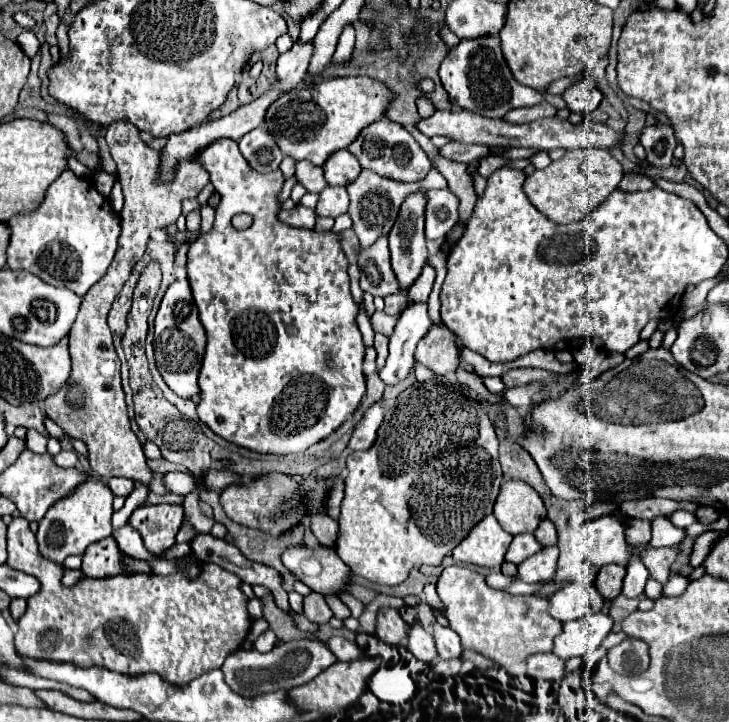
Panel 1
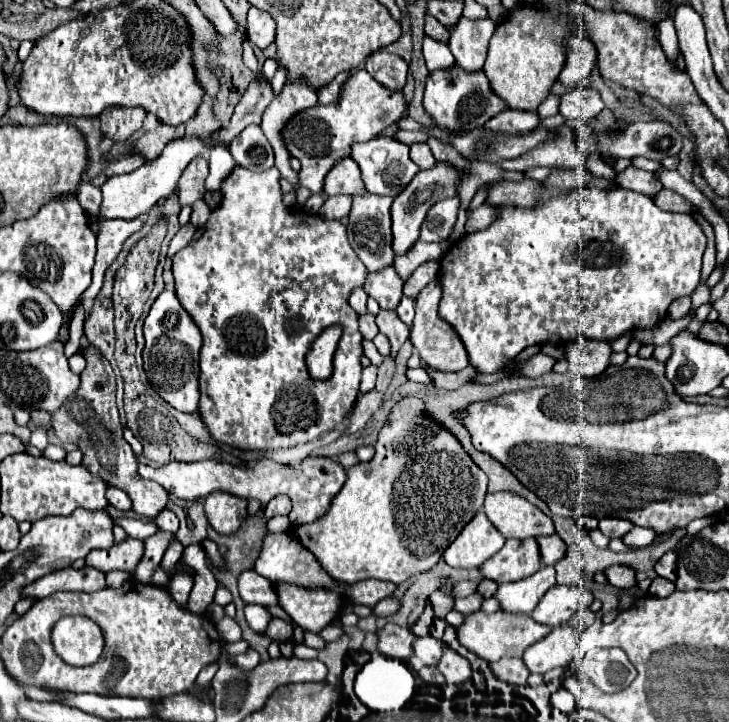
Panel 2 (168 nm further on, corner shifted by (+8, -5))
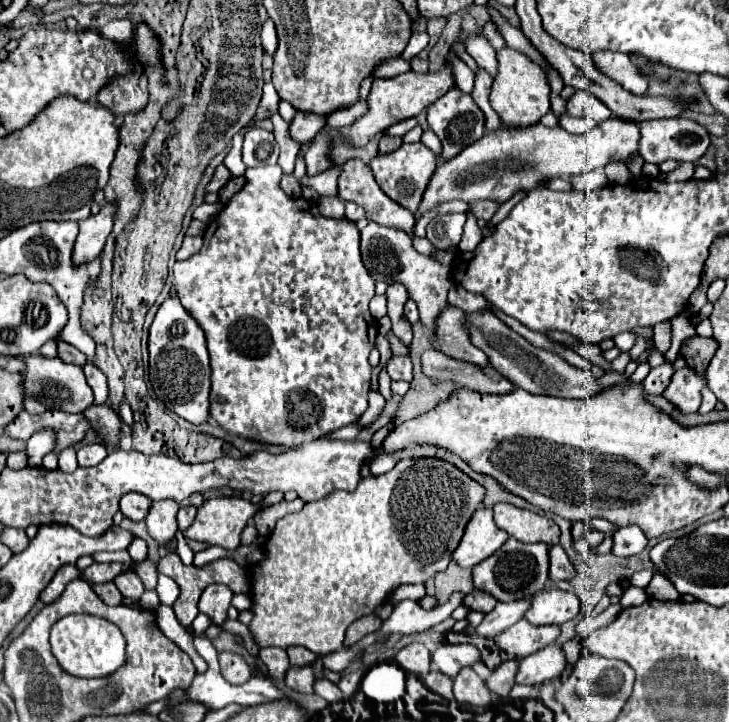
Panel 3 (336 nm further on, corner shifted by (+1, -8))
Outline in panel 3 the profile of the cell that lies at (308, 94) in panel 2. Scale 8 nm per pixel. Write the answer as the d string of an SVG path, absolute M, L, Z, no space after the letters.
M296 112L296 118L290 124L290 136L296 142L304 144L304 142L312 140L324 126L326 126L326 116L308 114L308 112Z

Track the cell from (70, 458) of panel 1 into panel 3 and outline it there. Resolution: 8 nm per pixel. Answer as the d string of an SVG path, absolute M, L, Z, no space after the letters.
M86 444L76 454L78 454L78 464L80 466L96 466L98 462L102 462L106 458L108 450L102 444Z

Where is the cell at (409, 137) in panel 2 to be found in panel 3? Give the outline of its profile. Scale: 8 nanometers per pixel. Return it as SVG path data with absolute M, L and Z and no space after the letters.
M384 135L378 142L378 154L388 154L392 150L396 150L402 144L402 138L394 138L394 136Z

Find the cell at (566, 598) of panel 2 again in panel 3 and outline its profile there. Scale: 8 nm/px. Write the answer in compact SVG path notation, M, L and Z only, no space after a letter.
M542 590L538 596L530 600L530 612L526 612L526 620L536 626L544 624L564 624L572 620L580 610L578 596L574 592L564 590Z

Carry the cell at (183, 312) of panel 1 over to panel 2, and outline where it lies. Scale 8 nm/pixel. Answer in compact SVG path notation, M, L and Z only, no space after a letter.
M165 289L153 303L145 325L145 373L153 389L177 411L195 413L199 403L199 349L201 349L201 333L187 311L181 307L177 295L171 289Z

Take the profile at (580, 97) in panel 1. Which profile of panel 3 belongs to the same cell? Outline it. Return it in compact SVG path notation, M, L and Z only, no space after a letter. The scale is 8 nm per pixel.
M576 90L576 94L568 100L568 112L572 116L590 118L594 122L604 122L606 118L612 116L612 112L596 96L582 90Z

